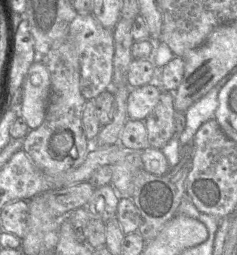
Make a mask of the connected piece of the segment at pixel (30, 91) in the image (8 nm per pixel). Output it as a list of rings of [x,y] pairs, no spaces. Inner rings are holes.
[[[42,59],[35,60],[30,66],[22,84],[23,99],[19,109],[29,129],[38,128],[45,117],[51,90],[51,79],[47,66]]]

